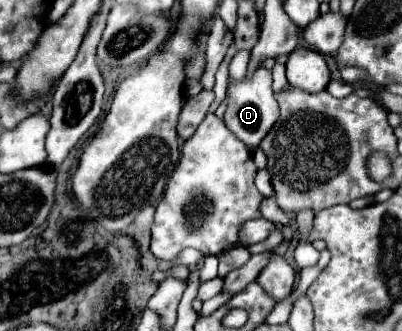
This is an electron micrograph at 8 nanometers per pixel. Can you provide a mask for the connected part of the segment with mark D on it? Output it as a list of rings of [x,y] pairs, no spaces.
[[[260,67],[250,79],[246,77],[242,81],[230,85],[228,93],[230,93],[230,103],[224,113],[224,123],[242,143],[256,149],[260,145],[260,141],[270,133],[274,123],[280,119],[278,101],[272,93],[272,73],[264,67]]]

